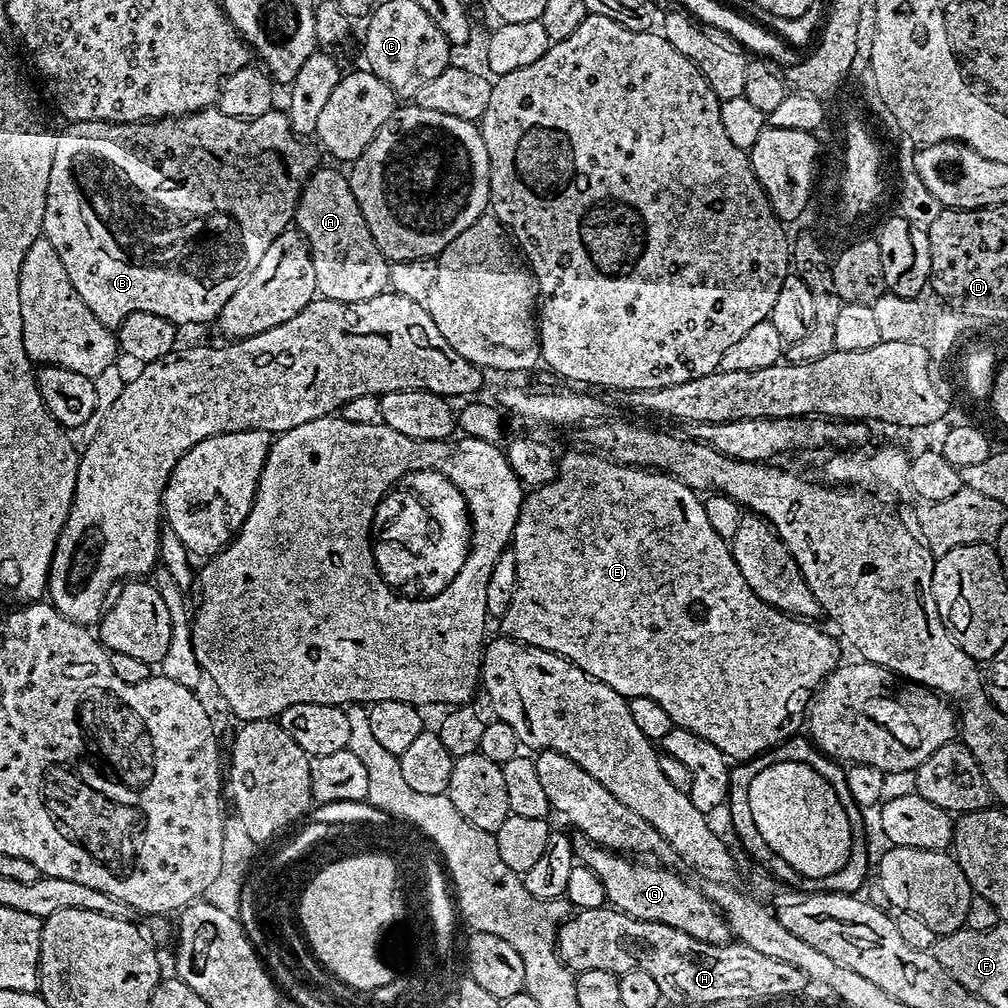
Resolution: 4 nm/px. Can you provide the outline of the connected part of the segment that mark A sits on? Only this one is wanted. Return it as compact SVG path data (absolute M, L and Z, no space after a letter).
M323 166L313 171L300 189L294 228L312 252L316 290L323 299L349 304L374 298L388 288L389 261L374 242L345 173Z

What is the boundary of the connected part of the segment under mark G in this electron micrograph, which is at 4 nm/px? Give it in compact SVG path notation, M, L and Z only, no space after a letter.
M581 834L572 836L572 849L576 851L579 863L602 878L602 886L608 895L607 903L616 911L624 912L630 918L674 926L674 930L682 930L702 942L708 942L708 912L717 908L704 897L699 887L691 888L682 877L675 876L676 872L671 867L656 862L631 864L633 861L627 855L608 851Z

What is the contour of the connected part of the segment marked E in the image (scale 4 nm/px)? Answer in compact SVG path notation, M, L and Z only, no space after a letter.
M584 451L588 452L561 455L556 479L541 488L531 489L523 497L510 545L516 563L518 586L514 586L514 602L510 602L510 610L499 617L498 624L504 631L501 633L519 644L550 650L566 658L587 676L602 681L620 696L654 698L654 702L658 702L658 706L670 714L675 727L690 730L690 734L698 734L698 738L706 738L706 742L718 746L718 750L722 750L729 761L749 760L767 748L782 743L789 736L797 735L805 723L810 697L841 663L842 657L835 642L826 633L810 625L812 623L779 612L777 608L763 604L752 593L750 586L746 586L746 578L742 578L734 562L729 541L714 534L714 526L710 526L706 518L703 499L682 481L665 472L633 468L631 464L617 464L615 460L605 458L595 451Z

